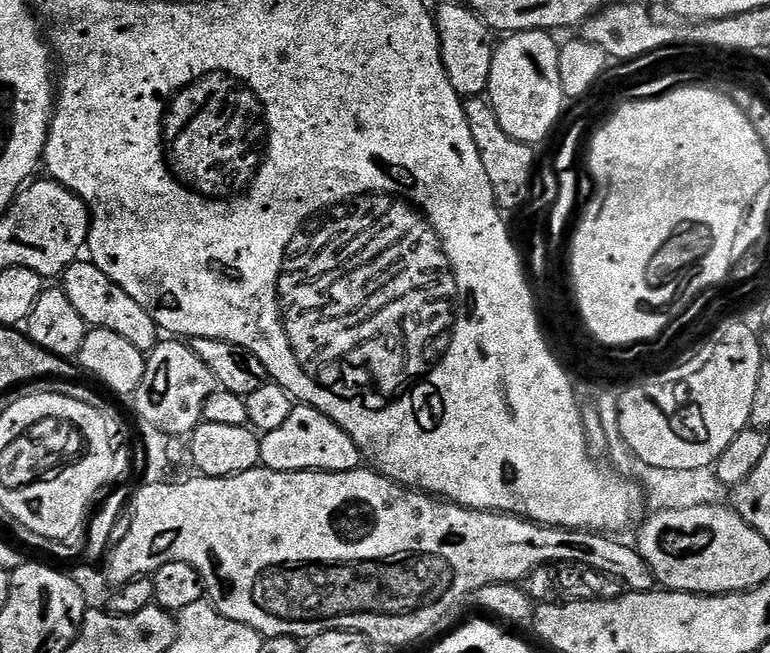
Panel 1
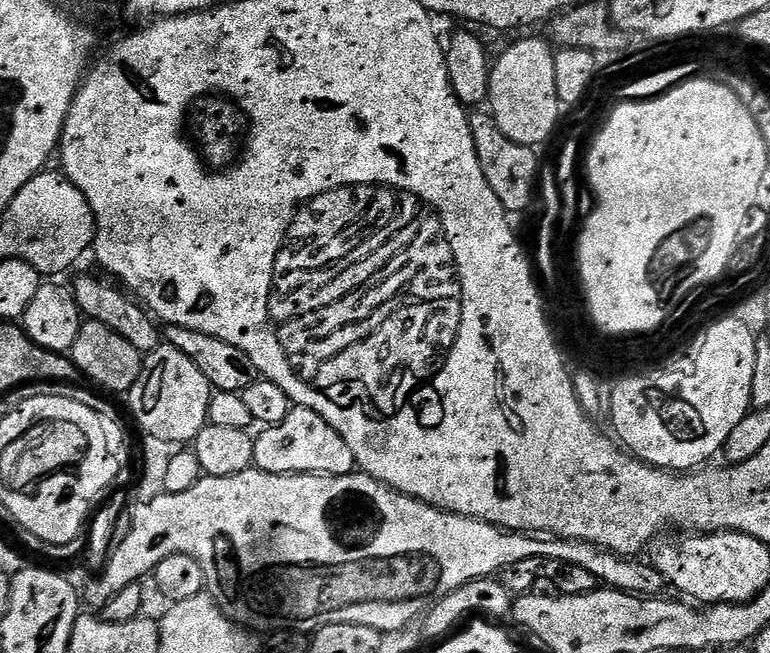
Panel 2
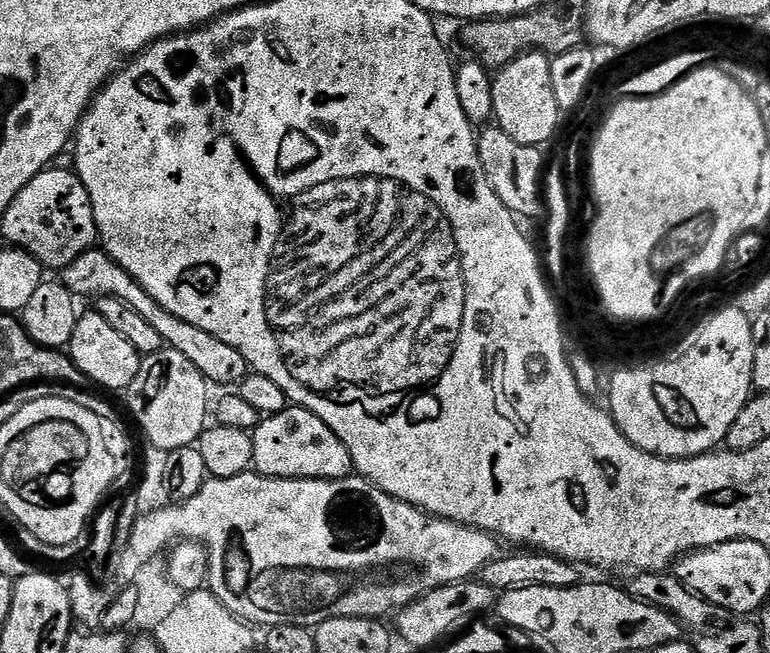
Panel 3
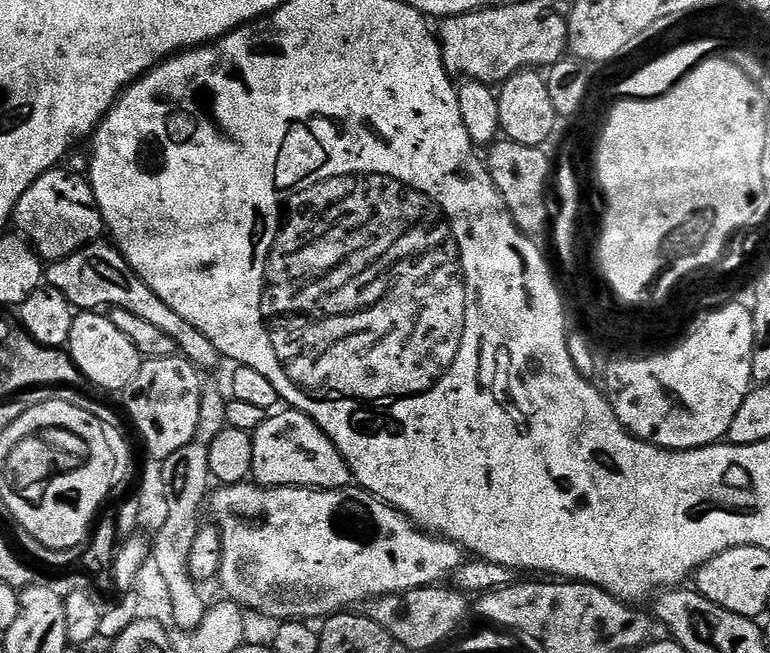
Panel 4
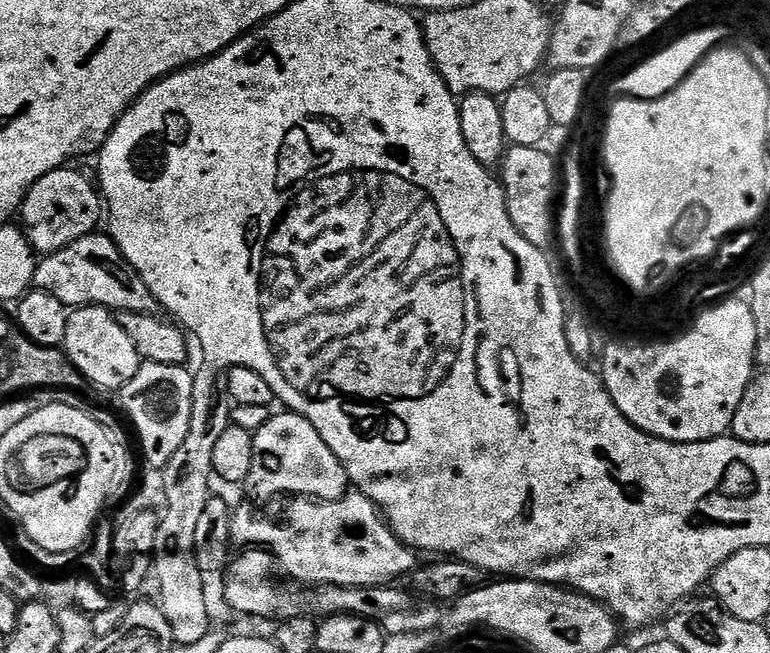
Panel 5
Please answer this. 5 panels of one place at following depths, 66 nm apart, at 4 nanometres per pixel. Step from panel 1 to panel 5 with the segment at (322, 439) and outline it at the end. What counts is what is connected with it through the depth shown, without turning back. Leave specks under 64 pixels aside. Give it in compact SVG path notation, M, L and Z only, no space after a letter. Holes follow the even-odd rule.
M280 410L277 416L269 415L266 426L254 434L254 462L250 465L247 488L256 500L272 500L275 496L337 500L348 495L350 481L334 450L322 442L322 434L297 412Z

